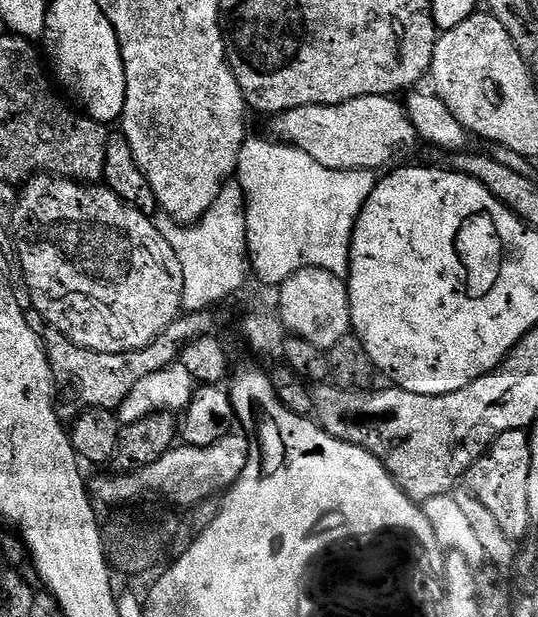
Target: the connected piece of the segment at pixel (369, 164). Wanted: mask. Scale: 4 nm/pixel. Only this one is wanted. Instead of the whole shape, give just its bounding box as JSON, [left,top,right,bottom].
[274,95,417,171]

